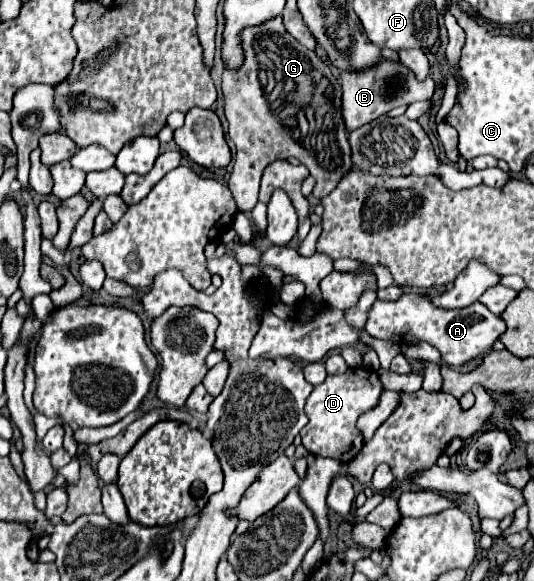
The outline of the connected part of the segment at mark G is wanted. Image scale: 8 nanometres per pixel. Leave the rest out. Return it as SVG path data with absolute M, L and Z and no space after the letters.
M274 17L256 27L246 27L240 33L244 61L238 69L224 67L222 91L226 97L226 119L230 125L230 139L236 145L236 159L228 179L228 189L232 191L234 203L242 213L248 213L258 203L258 187L262 171L276 159L296 157L304 163L310 175L316 179L312 195L322 199L332 193L344 175L352 169L348 135L340 117L340 85L332 75L330 67L318 59L318 55L302 47L284 27L282 17Z

